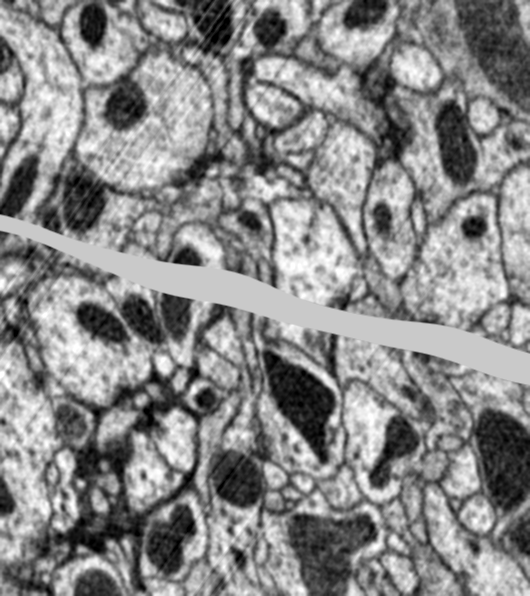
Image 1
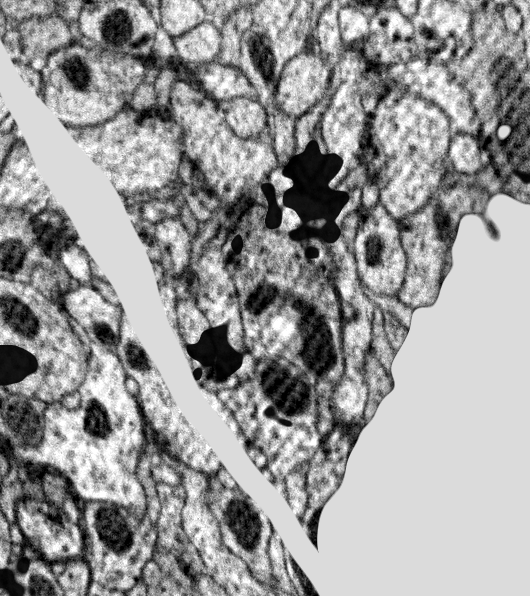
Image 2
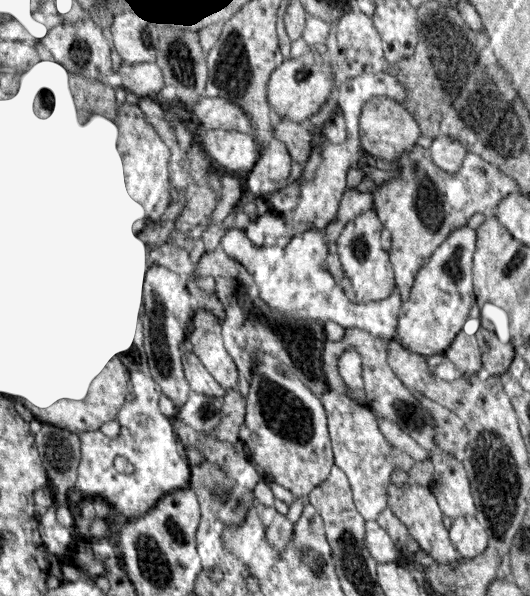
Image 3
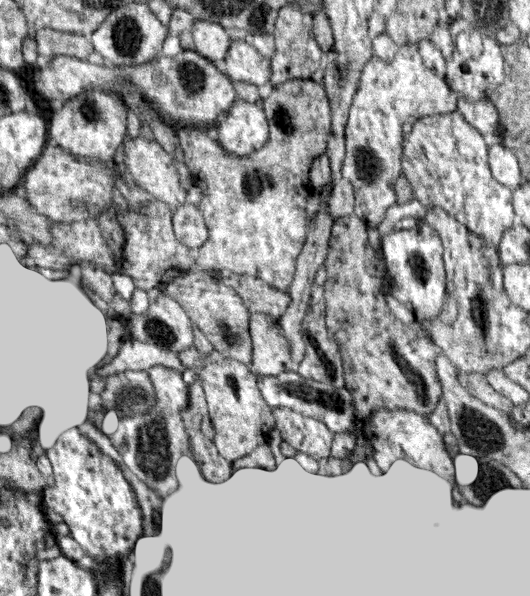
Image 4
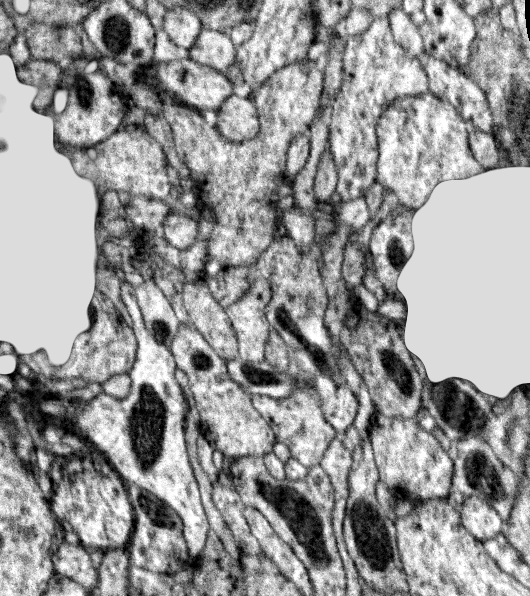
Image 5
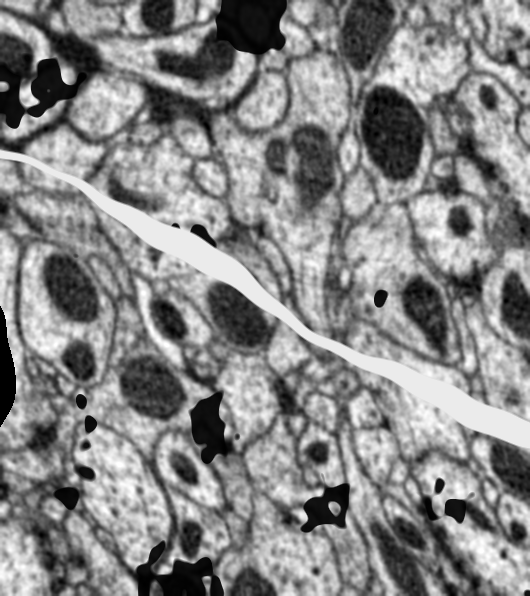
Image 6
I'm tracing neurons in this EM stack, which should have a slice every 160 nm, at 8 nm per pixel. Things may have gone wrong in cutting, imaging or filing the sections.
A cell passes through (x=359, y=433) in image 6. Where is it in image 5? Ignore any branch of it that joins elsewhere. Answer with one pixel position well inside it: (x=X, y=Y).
(x=302, y=512)

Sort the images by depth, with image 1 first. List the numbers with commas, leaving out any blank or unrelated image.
1, 3, 2, 5, 4, 6

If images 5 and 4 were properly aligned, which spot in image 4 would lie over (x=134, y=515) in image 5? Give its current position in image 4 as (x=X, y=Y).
(x=141, y=514)

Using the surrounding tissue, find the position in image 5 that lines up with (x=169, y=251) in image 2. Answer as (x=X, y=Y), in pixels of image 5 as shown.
(x=181, y=256)

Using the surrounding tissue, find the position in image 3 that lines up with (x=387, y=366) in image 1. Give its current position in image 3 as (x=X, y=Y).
(x=372, y=380)

